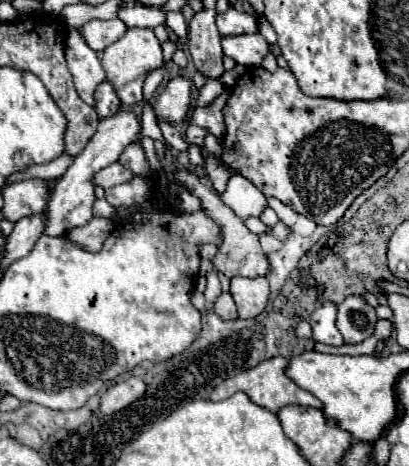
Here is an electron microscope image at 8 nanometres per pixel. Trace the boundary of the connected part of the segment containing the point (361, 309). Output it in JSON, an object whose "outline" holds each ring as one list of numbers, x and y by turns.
{"outline":[[349,296,339,304,337,328,345,344,359,344,375,332,375,308,369,306,361,296]]}

